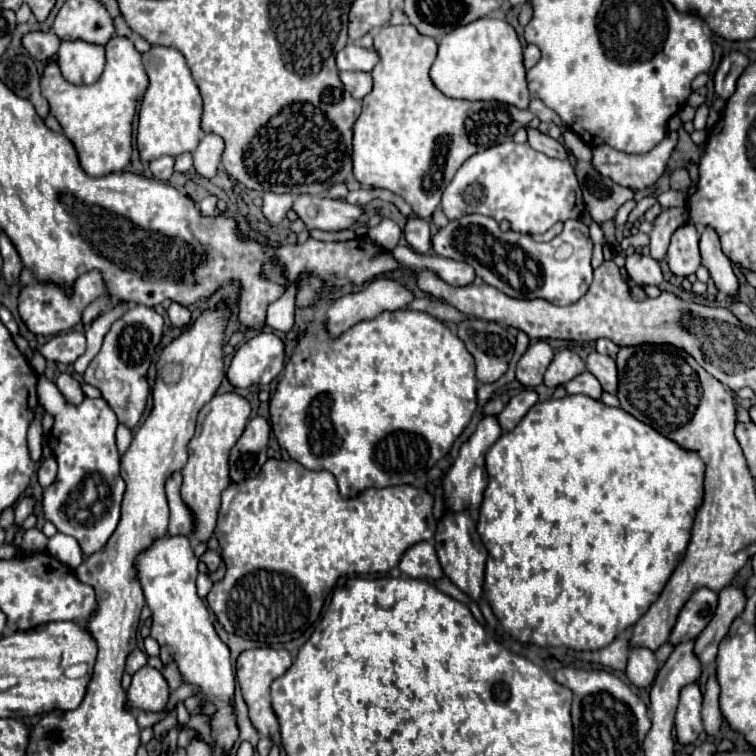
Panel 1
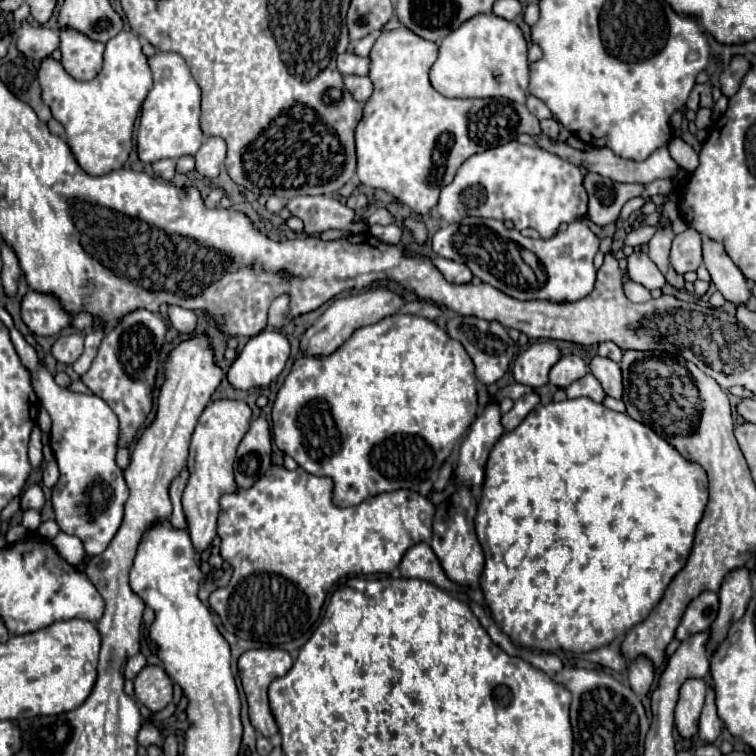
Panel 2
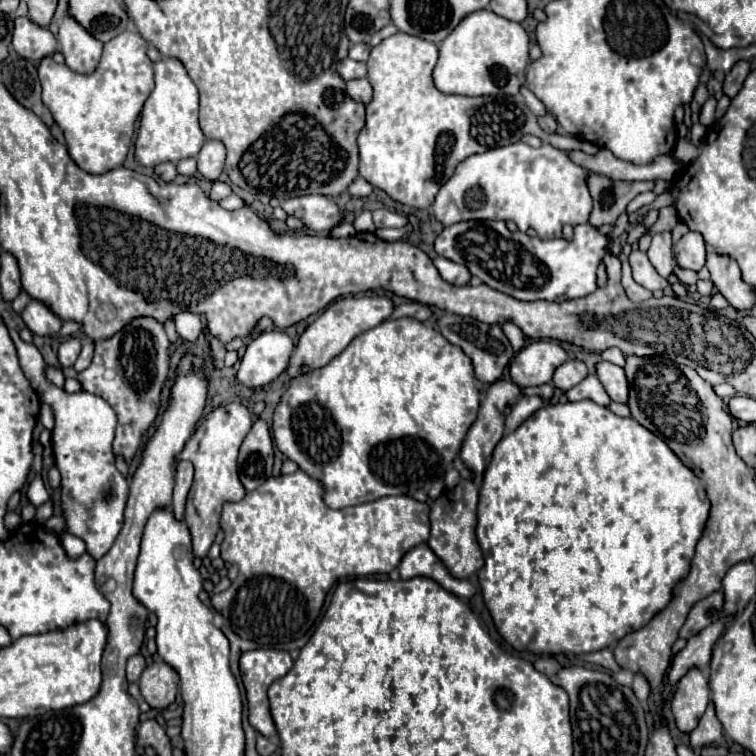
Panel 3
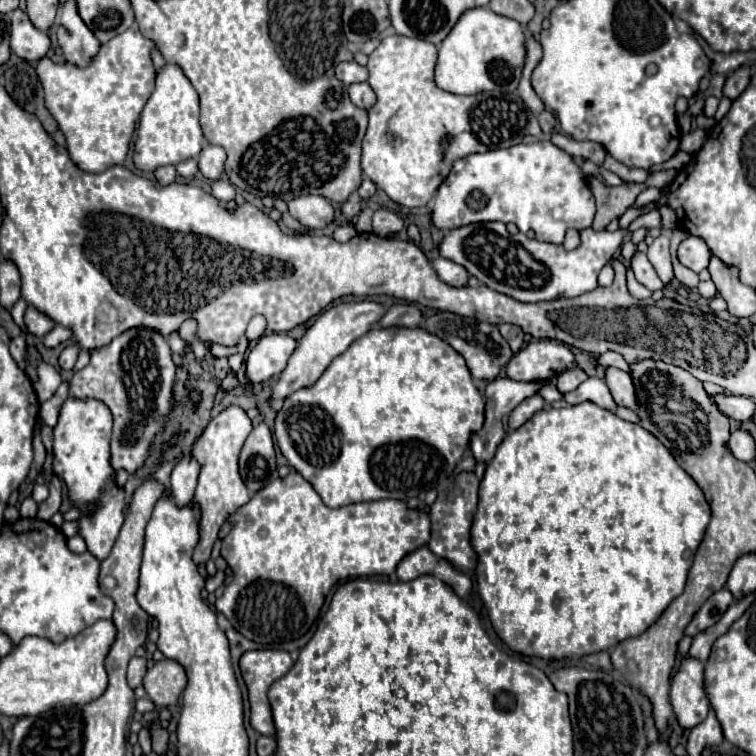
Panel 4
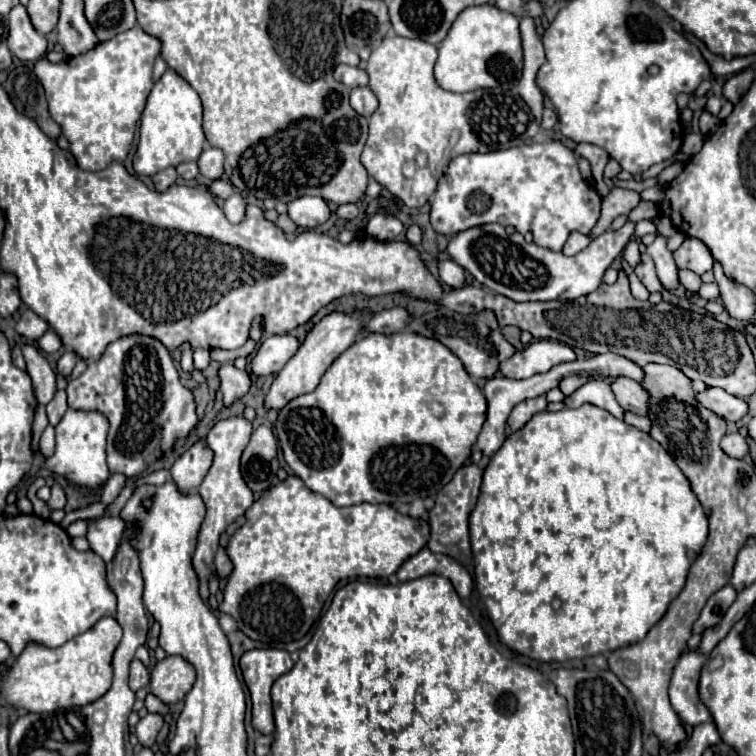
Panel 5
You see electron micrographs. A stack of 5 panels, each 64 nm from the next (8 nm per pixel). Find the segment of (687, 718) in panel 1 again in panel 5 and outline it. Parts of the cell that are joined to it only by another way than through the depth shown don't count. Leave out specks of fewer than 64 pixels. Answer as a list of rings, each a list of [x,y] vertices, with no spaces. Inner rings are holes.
[[[688,650],[674,666],[670,680],[670,702],[684,724],[698,726],[710,720],[708,708],[698,698],[698,678],[706,656]]]

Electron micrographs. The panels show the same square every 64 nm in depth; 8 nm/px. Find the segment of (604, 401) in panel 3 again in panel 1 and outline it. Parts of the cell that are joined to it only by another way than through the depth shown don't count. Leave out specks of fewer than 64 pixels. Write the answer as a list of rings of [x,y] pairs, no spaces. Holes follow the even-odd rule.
[[[582,372],[580,376],[572,378],[566,384],[566,392],[568,394],[586,394],[586,396],[590,396],[594,400],[600,400],[600,396],[602,396],[600,382],[590,372]]]

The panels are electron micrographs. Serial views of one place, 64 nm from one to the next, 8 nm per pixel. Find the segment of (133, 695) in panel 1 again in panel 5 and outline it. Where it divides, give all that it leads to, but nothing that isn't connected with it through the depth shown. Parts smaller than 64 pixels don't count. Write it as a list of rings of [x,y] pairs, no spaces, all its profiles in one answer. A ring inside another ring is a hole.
[[[166,656],[160,660],[150,678],[152,692],[166,704],[182,700],[196,682],[196,668],[182,656]]]

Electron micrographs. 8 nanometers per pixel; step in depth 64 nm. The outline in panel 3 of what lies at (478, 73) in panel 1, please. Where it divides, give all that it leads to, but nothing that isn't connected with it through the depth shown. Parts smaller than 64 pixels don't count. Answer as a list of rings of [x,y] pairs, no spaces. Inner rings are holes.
[[[486,8],[476,10],[468,14],[438,46],[440,58],[432,72],[434,84],[444,94],[514,96],[526,80],[524,70],[528,64],[528,42],[528,34],[518,22],[506,20]]]

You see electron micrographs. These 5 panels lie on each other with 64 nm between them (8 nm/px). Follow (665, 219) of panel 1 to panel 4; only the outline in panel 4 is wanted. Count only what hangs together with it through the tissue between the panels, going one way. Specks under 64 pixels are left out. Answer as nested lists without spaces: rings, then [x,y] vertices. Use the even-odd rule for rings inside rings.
[[[660,234],[658,238],[654,238],[654,242],[648,246],[648,258],[654,270],[658,272],[660,280],[664,284],[670,284],[670,280],[674,278],[672,256],[670,256],[670,234]]]

